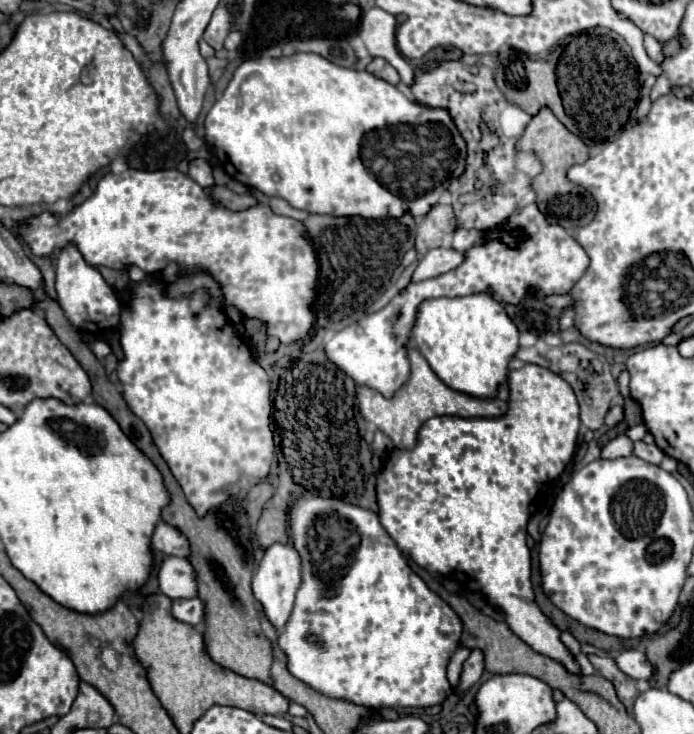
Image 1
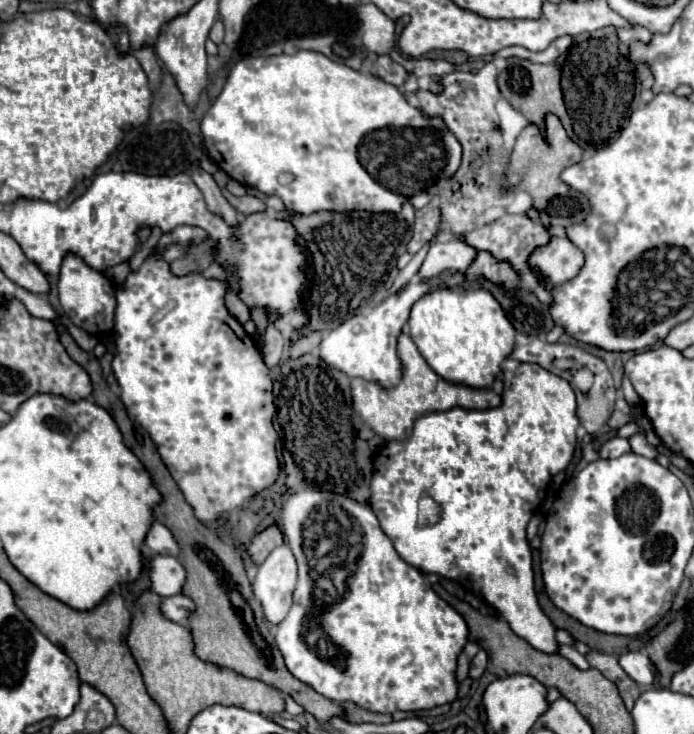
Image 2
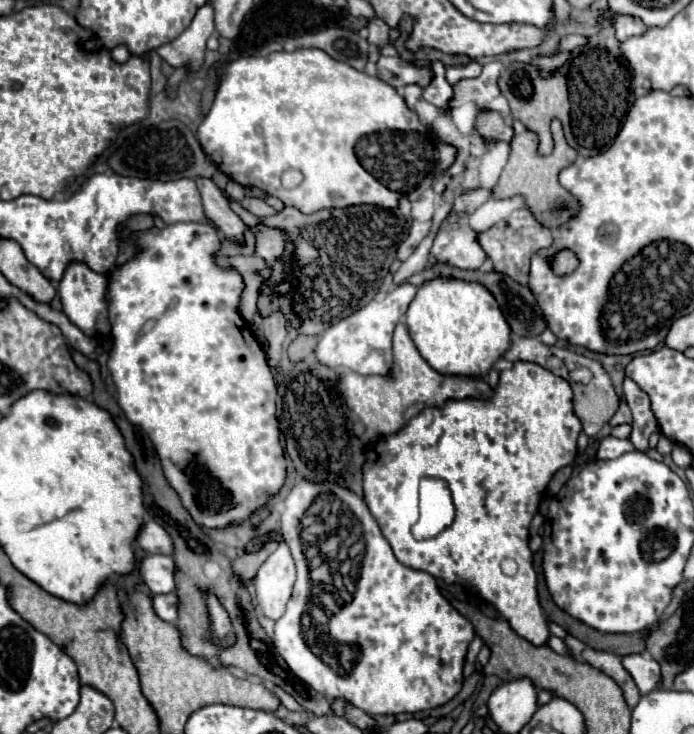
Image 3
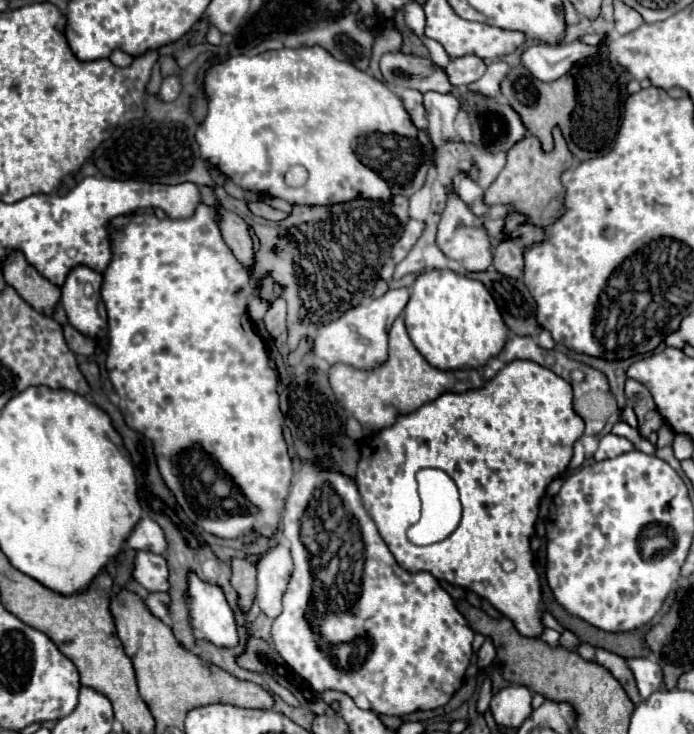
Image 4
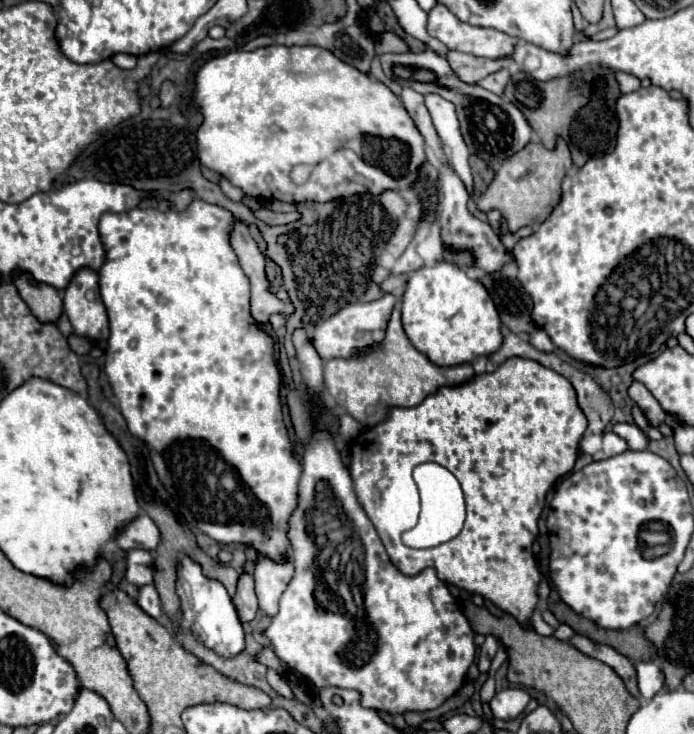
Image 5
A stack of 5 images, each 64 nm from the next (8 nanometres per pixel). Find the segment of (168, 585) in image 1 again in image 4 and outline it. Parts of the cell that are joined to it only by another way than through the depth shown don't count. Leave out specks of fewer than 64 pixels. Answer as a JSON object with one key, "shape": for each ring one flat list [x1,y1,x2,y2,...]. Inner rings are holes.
{"shape":[[136,552,132,578,150,592,166,592,168,590,166,560,152,552]]}

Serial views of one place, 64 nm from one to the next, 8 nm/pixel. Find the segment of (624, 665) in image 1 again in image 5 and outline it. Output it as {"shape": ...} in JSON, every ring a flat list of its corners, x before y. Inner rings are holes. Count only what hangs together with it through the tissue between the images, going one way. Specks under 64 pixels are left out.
{"shape":[[638,662,638,688,644,700,650,700,664,686,664,674,654,662]]}

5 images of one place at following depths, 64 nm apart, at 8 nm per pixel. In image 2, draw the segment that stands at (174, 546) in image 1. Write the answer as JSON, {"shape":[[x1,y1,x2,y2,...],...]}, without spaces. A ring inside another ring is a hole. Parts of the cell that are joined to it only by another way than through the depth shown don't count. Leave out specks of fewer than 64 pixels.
{"shape":[[158,520,152,522,152,526,150,526,150,530,144,538,144,546,148,546,156,554,168,554,168,556,178,556,180,554,178,542,174,540,172,532,164,524,160,524]]}

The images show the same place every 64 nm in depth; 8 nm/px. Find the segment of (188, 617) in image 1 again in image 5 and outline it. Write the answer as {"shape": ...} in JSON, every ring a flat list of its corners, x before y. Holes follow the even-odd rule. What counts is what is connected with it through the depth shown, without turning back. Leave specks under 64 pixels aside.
{"shape":[[146,584,144,588,138,588,136,604,152,618,160,620,162,618,162,608,160,608,160,596,152,584]]}

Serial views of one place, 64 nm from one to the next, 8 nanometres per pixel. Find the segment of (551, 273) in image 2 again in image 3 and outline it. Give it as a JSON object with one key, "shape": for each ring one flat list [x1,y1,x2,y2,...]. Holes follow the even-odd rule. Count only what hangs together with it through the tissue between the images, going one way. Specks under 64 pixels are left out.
{"shape":[[570,250,558,252,558,254,554,256,554,260,552,260,552,268,554,268,556,274,570,274,570,272,576,270,576,266,578,266,578,258,576,258,576,254,570,252]]}

